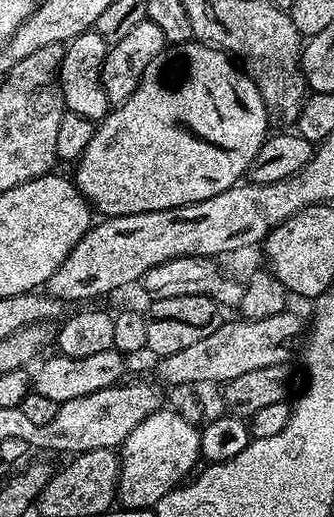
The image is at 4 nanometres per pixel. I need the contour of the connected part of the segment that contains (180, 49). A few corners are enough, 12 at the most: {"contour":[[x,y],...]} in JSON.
{"contour":[[234,58],[151,59],[75,184],[102,218],[248,174],[271,119]]}

